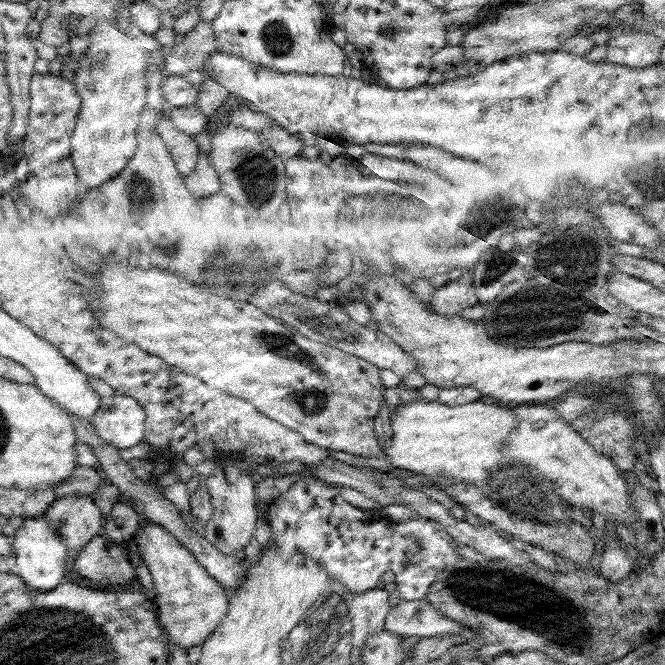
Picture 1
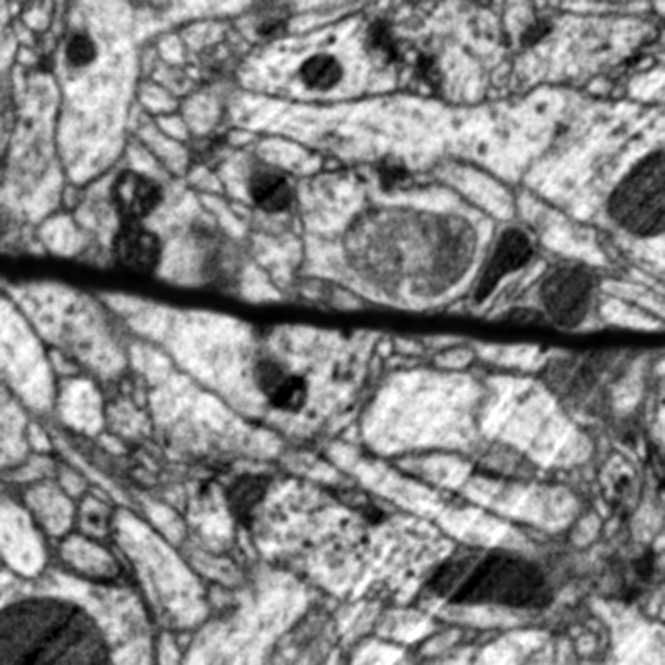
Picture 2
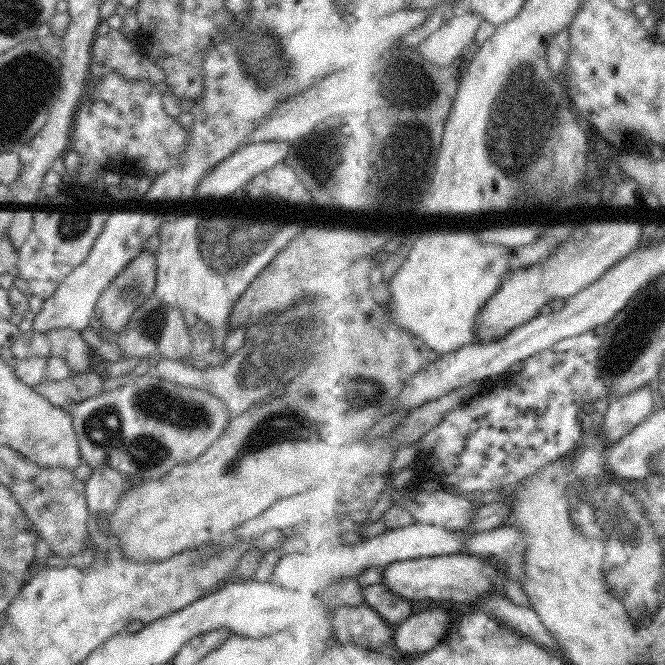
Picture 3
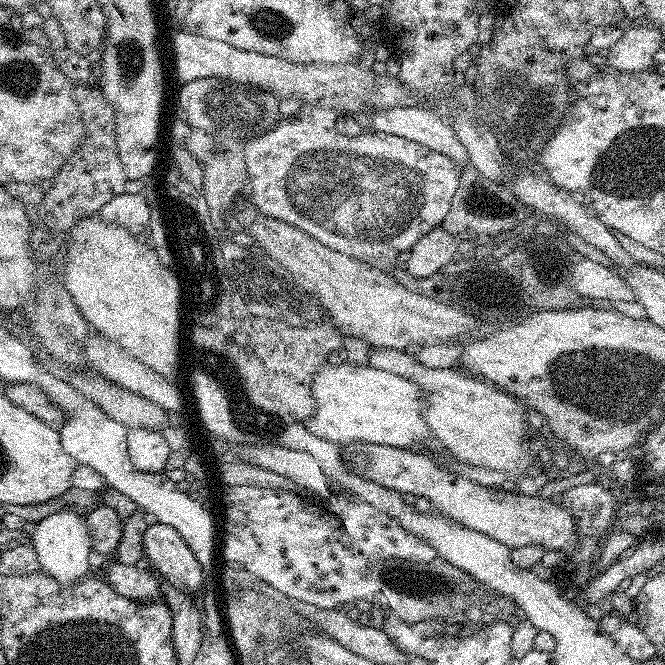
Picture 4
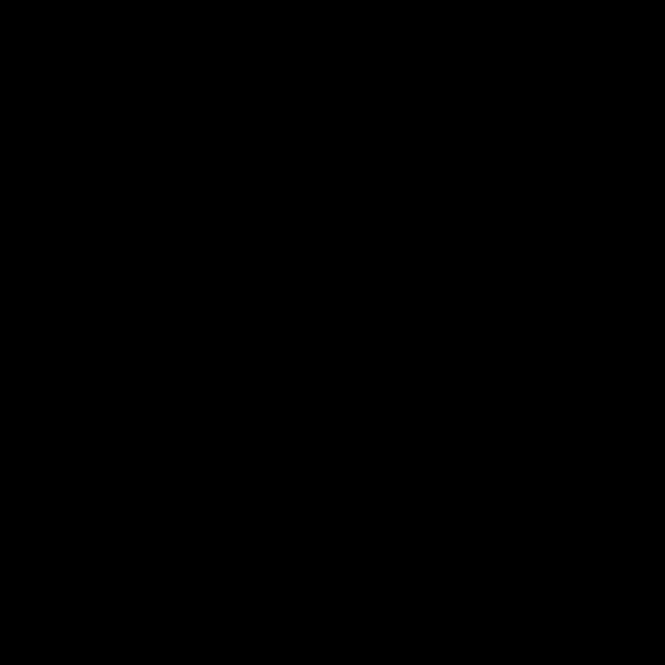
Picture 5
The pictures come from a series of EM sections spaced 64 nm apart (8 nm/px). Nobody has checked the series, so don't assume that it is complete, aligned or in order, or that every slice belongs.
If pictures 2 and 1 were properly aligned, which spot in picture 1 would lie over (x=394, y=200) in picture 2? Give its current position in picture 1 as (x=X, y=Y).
(x=372, y=181)

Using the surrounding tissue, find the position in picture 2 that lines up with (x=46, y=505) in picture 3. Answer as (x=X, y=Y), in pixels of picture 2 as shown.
(x=25, y=171)

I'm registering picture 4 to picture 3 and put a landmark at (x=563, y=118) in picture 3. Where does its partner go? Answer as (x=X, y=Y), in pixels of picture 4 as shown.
(x=631, y=420)

